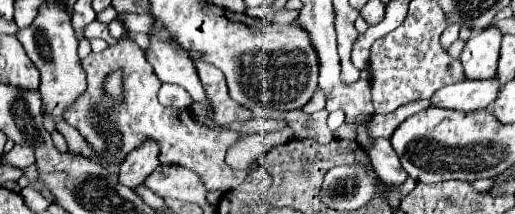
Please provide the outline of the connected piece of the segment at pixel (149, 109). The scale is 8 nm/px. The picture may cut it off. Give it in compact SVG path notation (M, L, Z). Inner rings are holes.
M121 39L119 45L109 47L101 53L91 53L81 61L81 67L87 75L87 89L81 97L75 99L73 105L65 109L65 121L73 125L89 143L93 153L103 161L103 167L113 171L119 167L125 157L137 149L145 141L155 141L159 145L159 161L163 165L181 165L189 167L201 177L205 177L205 187L209 191L229 191L241 185L249 171L233 171L223 159L227 149L237 143L239 133L233 131L213 131L209 127L197 125L189 113L179 113L173 107L163 107L157 101L157 91L161 87L159 77L153 73L153 67L145 61L143 49L131 41ZM121 71L123 75L123 101L113 103L113 99L105 93L105 79L109 73Z

